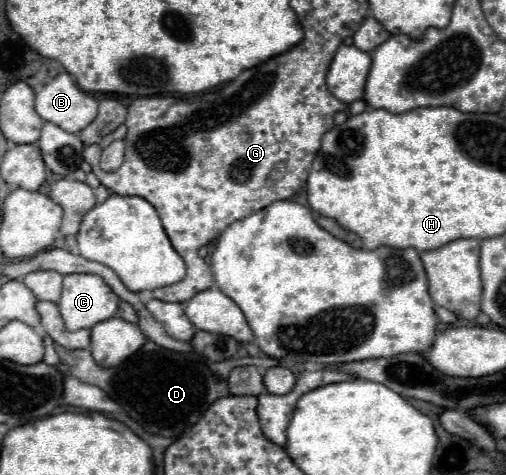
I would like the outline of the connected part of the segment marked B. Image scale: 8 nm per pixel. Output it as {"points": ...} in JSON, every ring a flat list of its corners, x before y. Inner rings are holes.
{"points":[[60,73,36,93,36,113,44,121,78,135,96,119,98,101,84,93,68,73]]}

